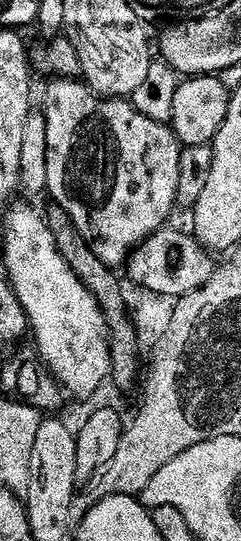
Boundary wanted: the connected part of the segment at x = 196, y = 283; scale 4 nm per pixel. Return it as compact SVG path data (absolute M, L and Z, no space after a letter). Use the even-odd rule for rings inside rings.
M172 226L159 229L141 243L140 248L130 255L127 261L127 278L156 294L169 294L178 297L198 292L212 278L215 271L214 257L197 243L192 235L184 236Z

